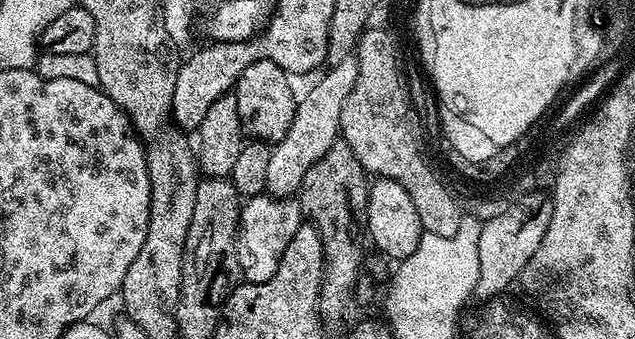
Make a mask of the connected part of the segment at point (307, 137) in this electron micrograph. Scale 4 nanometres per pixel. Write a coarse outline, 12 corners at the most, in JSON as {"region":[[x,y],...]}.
{"region":[[355,54],[328,67],[271,144],[269,195],[295,196],[338,142]]}

